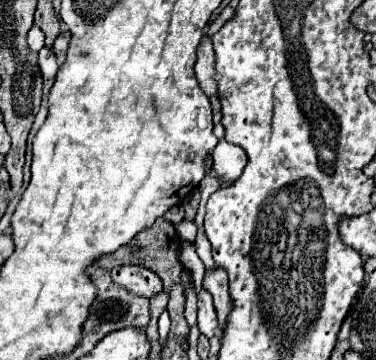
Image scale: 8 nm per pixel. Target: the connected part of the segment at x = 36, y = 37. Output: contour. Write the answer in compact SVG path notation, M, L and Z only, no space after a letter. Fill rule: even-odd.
M32 26L27 34L27 43L32 52L40 52L44 46L44 33L37 26Z

